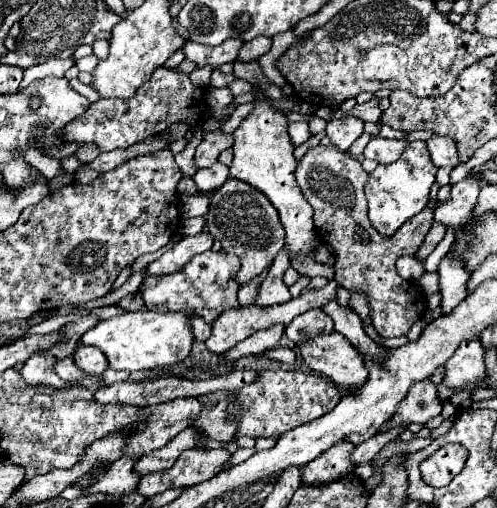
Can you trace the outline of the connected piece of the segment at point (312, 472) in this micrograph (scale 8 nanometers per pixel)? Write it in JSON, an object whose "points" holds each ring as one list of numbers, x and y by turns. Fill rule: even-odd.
{"points":[[337,442,331,446,331,450,325,450,319,458,311,460,307,466,301,466,301,478,303,484,329,484,337,478,349,474,353,470,353,464,349,460,353,452,351,442]]}

